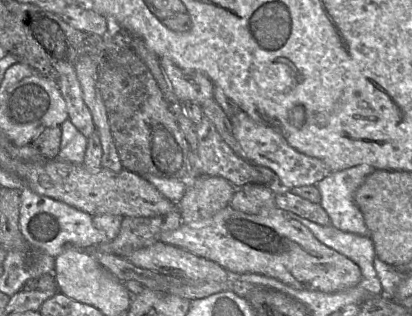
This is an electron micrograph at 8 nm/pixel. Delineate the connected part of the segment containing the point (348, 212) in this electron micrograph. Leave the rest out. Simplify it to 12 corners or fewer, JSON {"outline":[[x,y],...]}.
{"outline":[[361,164],[315,184],[337,229],[368,236],[354,194],[373,170]]}

